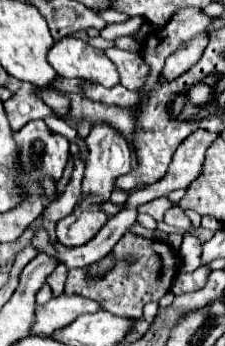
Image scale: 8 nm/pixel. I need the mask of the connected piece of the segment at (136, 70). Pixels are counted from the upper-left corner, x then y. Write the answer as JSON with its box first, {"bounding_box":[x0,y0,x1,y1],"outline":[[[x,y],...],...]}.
{"bounding_box":[106,47,150,91],"outline":[[[118,47],[106,49],[106,55],[114,61],[114,65],[118,67],[120,73],[120,83],[130,89],[130,91],[142,91],[148,75],[150,75],[150,67],[146,65],[144,57],[140,53],[128,53],[122,51]]]}

